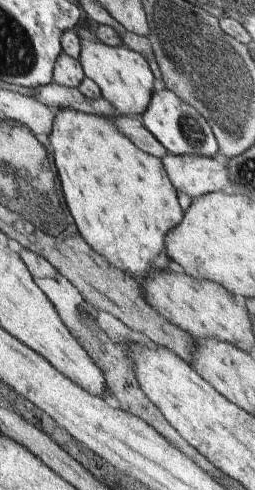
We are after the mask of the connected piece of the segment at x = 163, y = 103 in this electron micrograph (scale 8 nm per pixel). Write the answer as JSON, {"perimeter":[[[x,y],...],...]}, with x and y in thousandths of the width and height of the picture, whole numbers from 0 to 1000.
{"perimeter":[[[655,178],[604,184],[576,220],[557,229],[557,251],[592,267],[592,273],[675,316],[796,316],[843,320],[855,312],[855,286],[816,245],[741,210],[710,204]]]}

